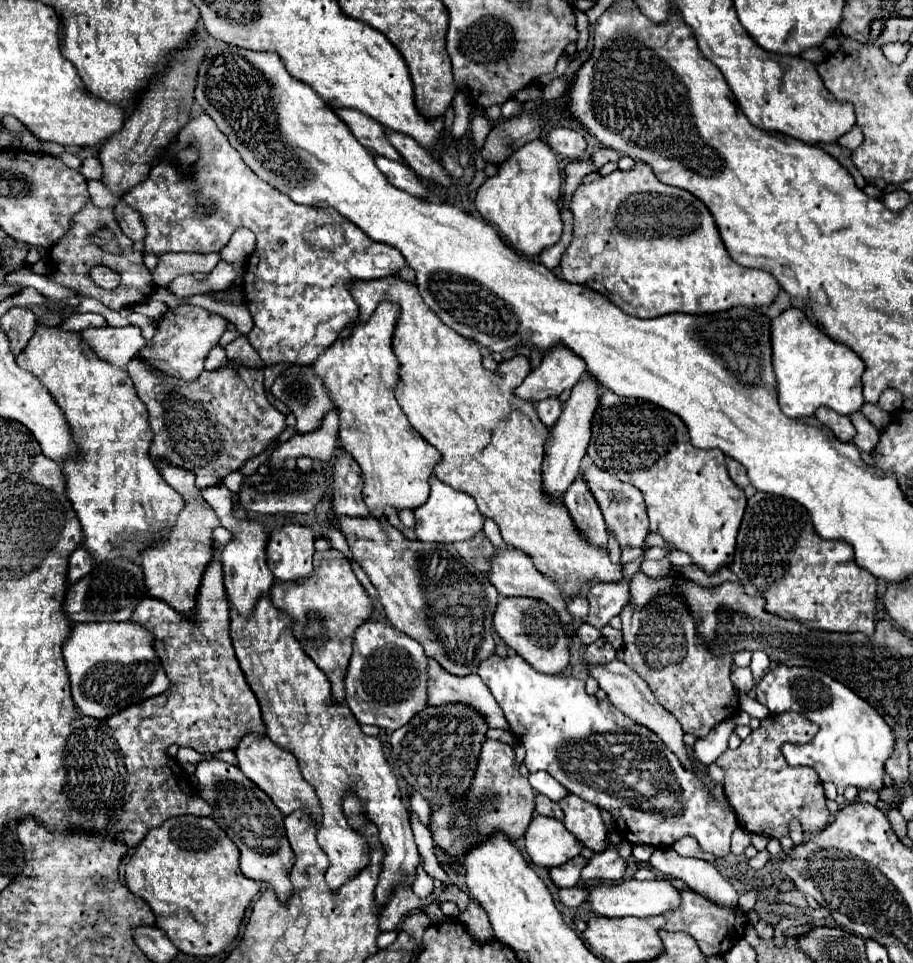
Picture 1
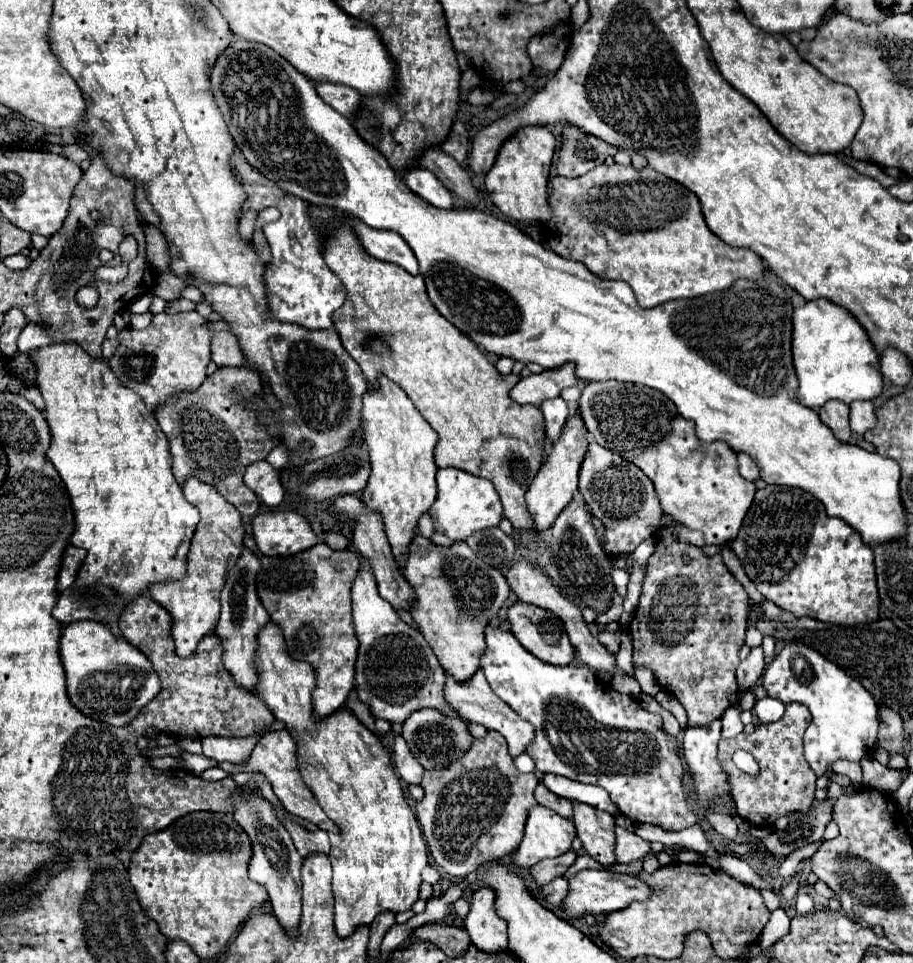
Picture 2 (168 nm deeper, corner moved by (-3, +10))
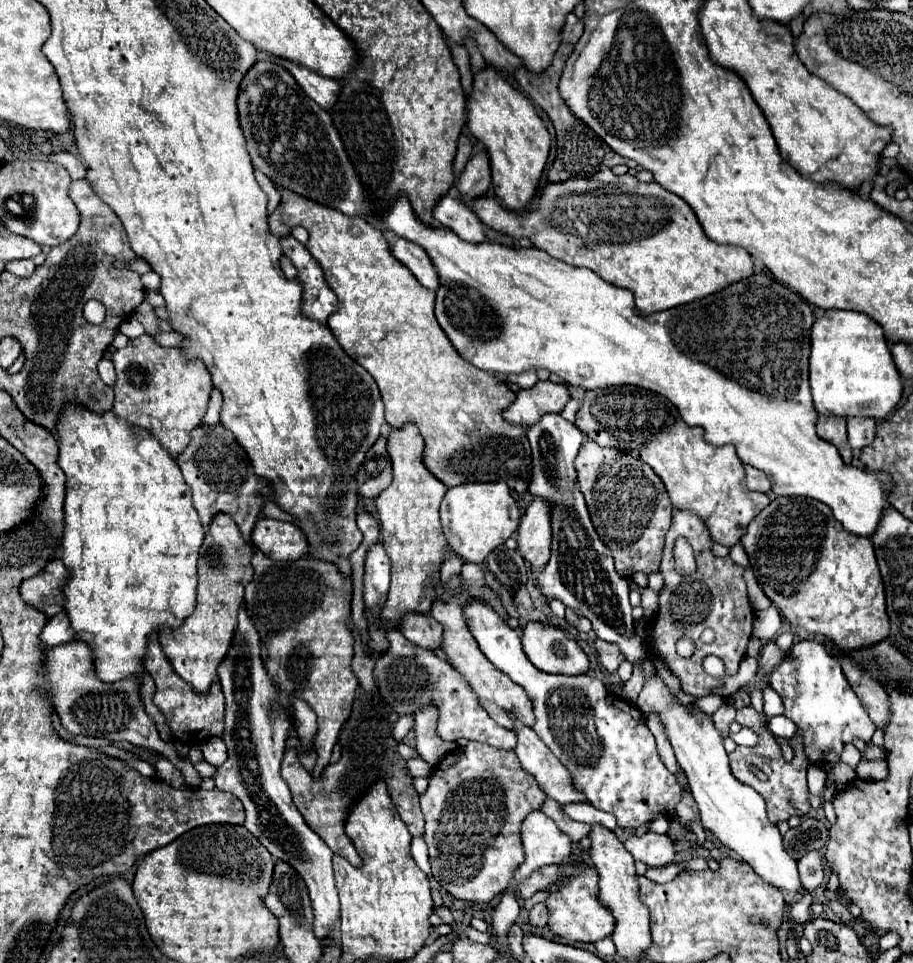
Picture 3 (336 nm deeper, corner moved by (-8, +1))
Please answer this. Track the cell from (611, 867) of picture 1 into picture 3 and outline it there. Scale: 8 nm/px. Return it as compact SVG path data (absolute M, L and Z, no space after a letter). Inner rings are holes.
M646 833L640 837L630 837L624 847L632 853L634 859L644 861L648 867L670 865L676 857L676 841L668 835Z

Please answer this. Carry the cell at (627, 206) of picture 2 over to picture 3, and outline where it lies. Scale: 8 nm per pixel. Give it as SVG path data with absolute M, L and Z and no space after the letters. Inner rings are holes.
M604 169L592 177L548 183L542 189L540 199L524 213L508 211L492 197L480 197L470 207L488 227L502 231L512 239L528 237L532 241L532 247L546 251L550 257L574 267L592 269L598 277L608 279L608 283L630 289L634 293L638 311L644 315L708 297L722 287L746 279L754 273L752 257L746 249L714 243L704 235L694 211L684 199L662 189L656 181L640 183L630 173L614 175L610 169Z

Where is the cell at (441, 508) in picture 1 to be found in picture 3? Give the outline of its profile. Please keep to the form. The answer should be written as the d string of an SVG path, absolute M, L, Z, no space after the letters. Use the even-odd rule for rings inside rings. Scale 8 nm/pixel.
M498 481L498 483L462 483L462 485L448 489L448 495L444 497L442 507L440 507L440 521L442 521L442 529L444 529L444 535L450 543L450 547L466 561L482 563L498 545L502 545L506 539L510 539L512 533L518 529L520 505L510 495L508 485L502 481Z

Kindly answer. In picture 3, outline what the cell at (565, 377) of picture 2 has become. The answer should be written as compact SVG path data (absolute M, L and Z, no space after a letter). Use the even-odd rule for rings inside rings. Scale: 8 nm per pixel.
M538 381L534 387L520 389L520 393L516 393L514 403L504 409L504 419L522 427L530 427L546 413L560 413L568 401L570 393L566 385Z

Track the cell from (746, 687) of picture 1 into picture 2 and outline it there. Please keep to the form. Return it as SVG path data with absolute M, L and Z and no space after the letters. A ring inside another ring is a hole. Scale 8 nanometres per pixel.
M751 648L751 654L737 668L737 684L741 690L749 690L757 684L765 670L765 658L761 648Z

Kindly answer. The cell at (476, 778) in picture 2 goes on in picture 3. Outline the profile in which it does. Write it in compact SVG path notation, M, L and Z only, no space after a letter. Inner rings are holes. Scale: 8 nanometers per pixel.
M470 741L464 749L450 753L438 763L430 775L430 785L424 795L420 795L420 807L426 819L424 841L428 845L432 877L456 899L468 903L490 903L496 895L504 893L512 871L524 863L524 849L520 841L522 819L530 811L538 811L546 795L528 771L520 767L514 751L496 749L486 743Z

